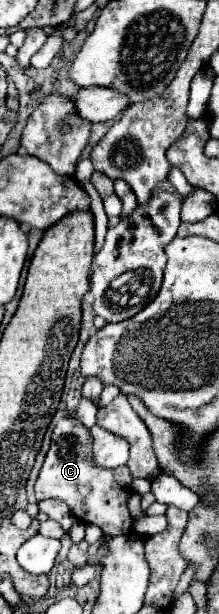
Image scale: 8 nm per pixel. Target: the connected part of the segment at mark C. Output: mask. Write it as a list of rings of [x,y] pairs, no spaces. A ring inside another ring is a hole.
[[[63,418],[51,436],[51,448],[35,484],[37,500],[59,498],[63,500],[75,518],[85,524],[99,526],[107,536],[127,534],[131,530],[131,514],[127,510],[127,496],[131,494],[131,474],[127,466],[115,470],[97,468],[91,462],[91,434],[75,418]]]

